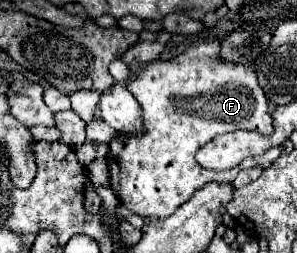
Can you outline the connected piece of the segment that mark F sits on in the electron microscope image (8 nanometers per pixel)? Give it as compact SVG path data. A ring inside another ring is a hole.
M200 43L184 51L182 55L166 61L152 61L144 71L138 73L136 79L128 83L128 91L136 97L140 107L144 109L144 135L142 137L126 137L118 135L110 143L108 165L110 165L110 187L114 195L126 205L132 213L150 219L164 219L176 211L182 203L186 203L194 191L214 181L214 171L200 171L194 155L196 151L226 131L258 131L260 135L270 135L274 131L272 117L268 113L268 101L264 91L258 85L256 71L252 65L234 65L220 63L218 59L220 43Z

